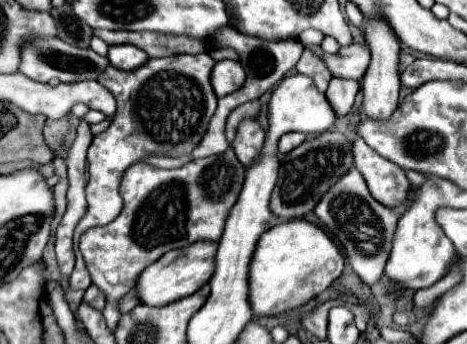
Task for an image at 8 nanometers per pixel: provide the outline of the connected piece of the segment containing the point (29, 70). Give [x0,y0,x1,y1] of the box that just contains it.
[19,37,109,83]

